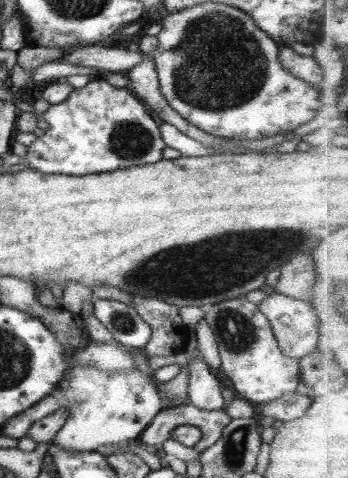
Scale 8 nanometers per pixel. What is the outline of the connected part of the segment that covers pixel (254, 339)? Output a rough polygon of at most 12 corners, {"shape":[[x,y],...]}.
{"shape":[[244,297],[203,309],[235,398],[300,391],[295,359]]}

